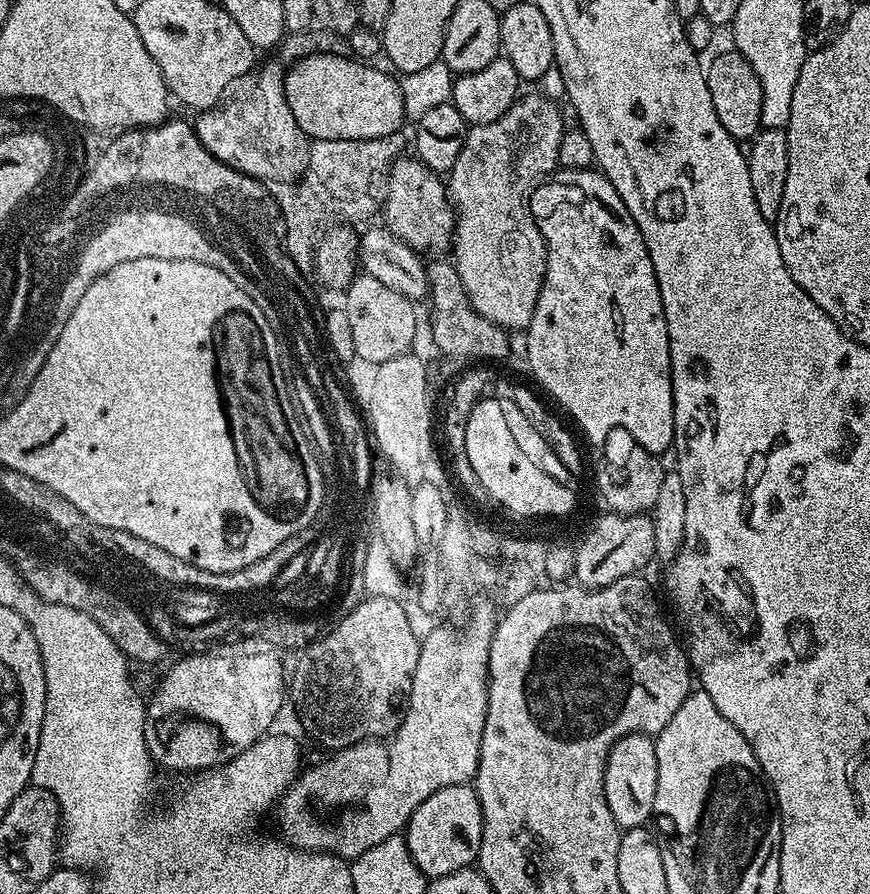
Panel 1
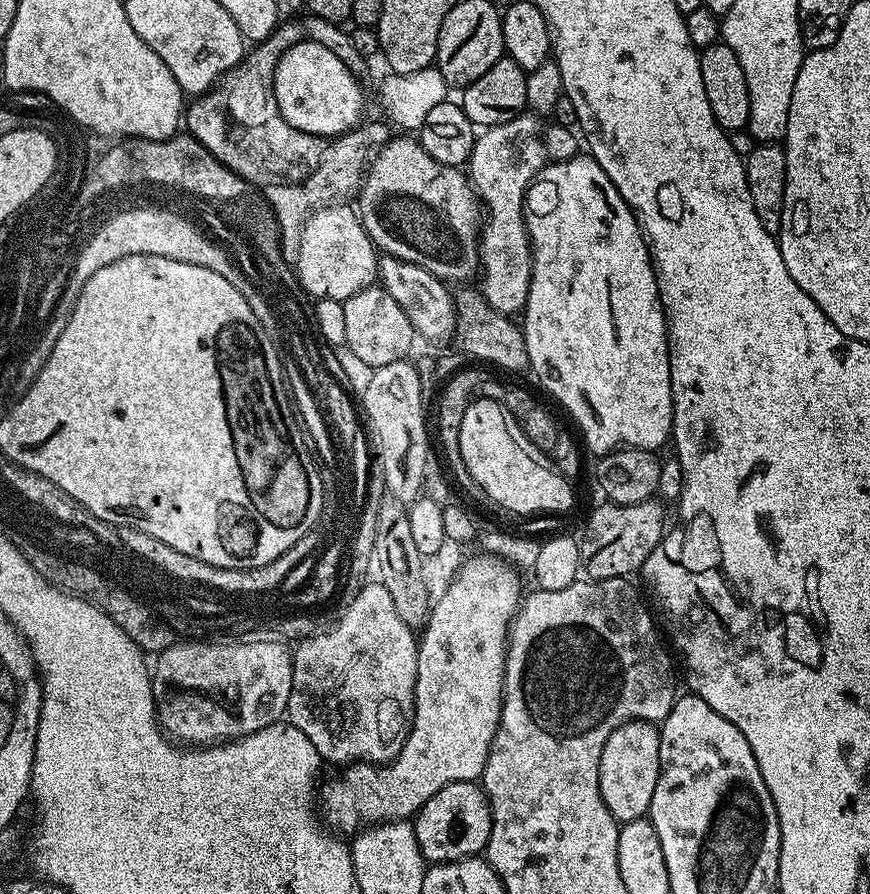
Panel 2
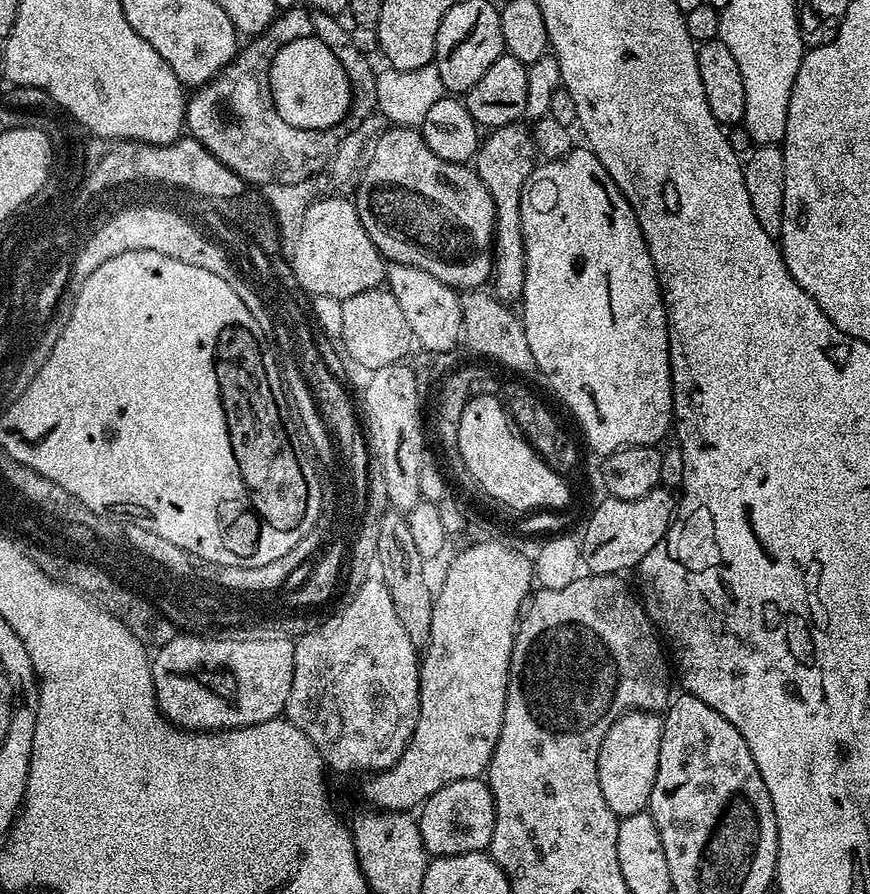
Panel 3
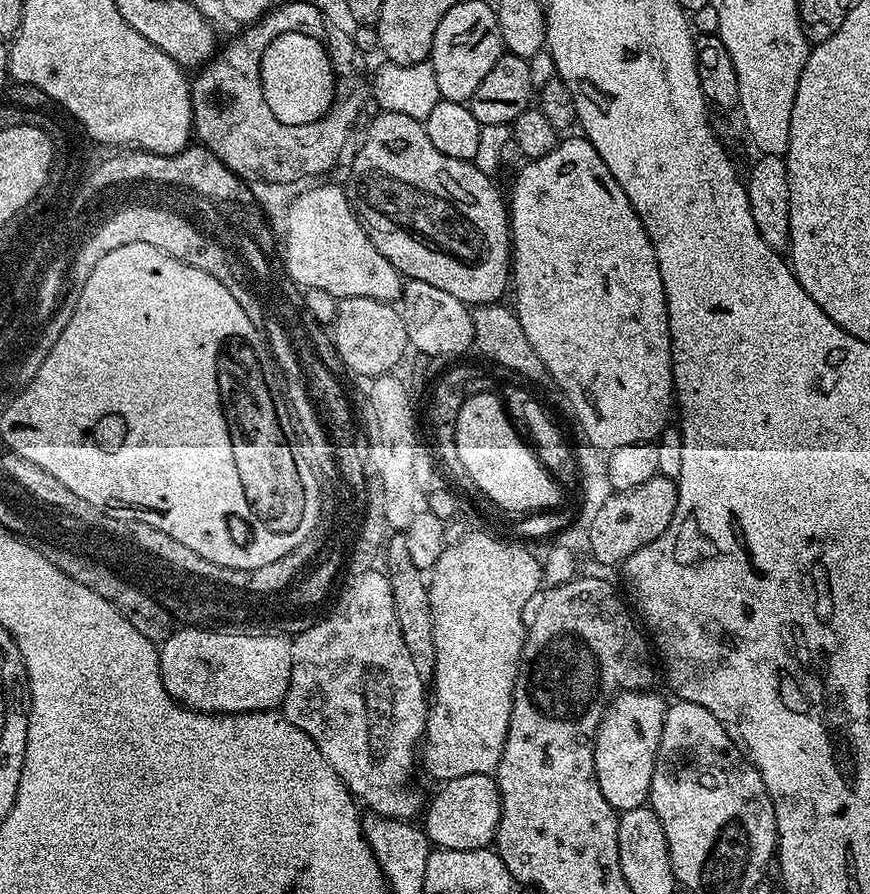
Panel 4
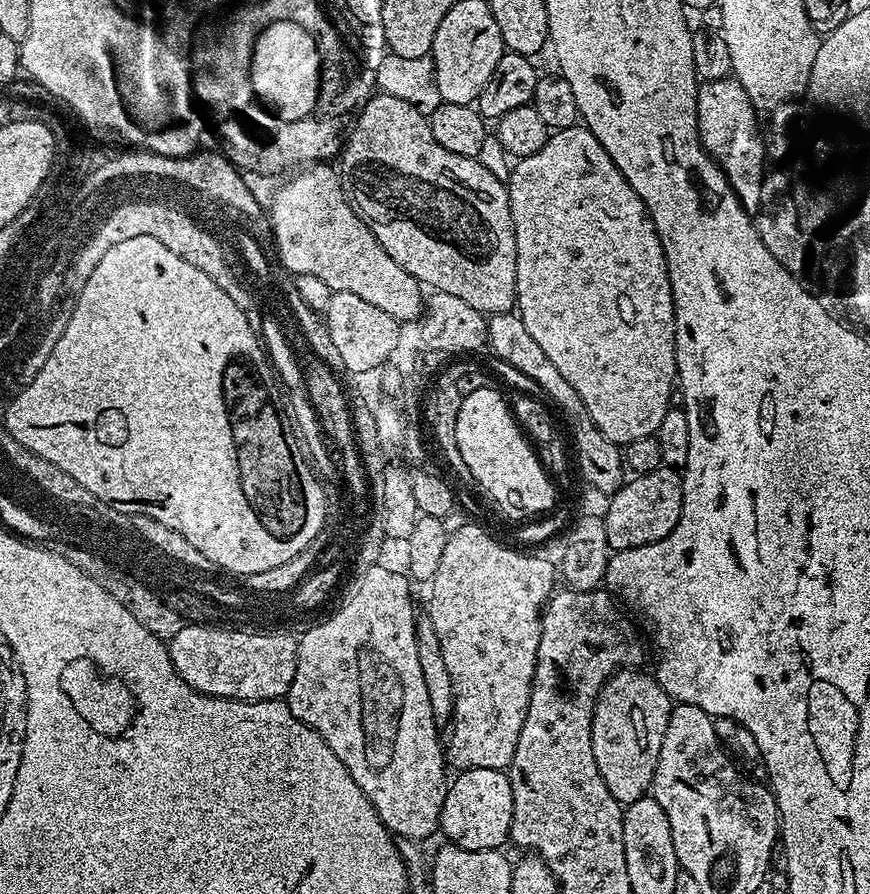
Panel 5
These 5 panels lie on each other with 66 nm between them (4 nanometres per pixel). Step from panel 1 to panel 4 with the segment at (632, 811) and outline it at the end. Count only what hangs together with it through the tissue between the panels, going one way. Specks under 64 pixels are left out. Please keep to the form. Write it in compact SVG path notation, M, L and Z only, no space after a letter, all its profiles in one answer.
M652 690L621 691L604 711L602 722L596 731L596 745L592 753L594 754L594 770L598 778L598 786L602 790L602 798L606 798L606 802L610 802L610 806L615 808L617 813L642 808L649 803L648 791L650 782L654 778L654 766L662 738L666 711L666 700L655 696L654 693L655 691Z

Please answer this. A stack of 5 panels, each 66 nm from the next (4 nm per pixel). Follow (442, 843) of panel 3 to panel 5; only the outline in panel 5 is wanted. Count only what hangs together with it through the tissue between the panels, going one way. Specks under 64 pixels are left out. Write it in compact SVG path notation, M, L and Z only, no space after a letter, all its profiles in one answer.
M466 768L455 773L456 781L453 779L448 785L448 793L442 802L442 814L440 815L439 831L444 832L444 840L450 844L457 844L462 850L500 850L509 843L512 834L512 791L510 790L510 782L508 781L507 771L499 768Z

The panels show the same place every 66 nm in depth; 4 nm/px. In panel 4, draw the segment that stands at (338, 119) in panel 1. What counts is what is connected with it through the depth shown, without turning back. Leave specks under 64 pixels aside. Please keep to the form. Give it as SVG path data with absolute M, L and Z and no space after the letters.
M301 32L278 34L266 46L261 58L261 84L271 113L286 126L322 119L336 97L336 75L327 47Z

